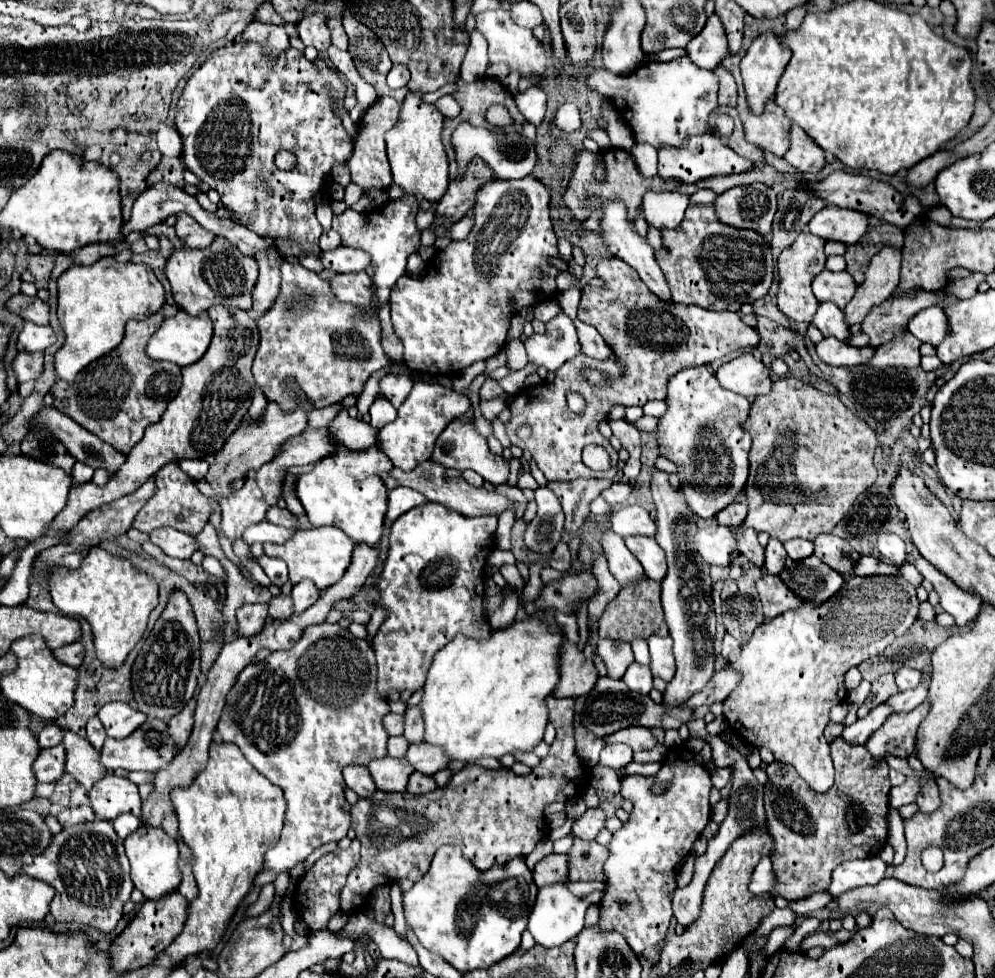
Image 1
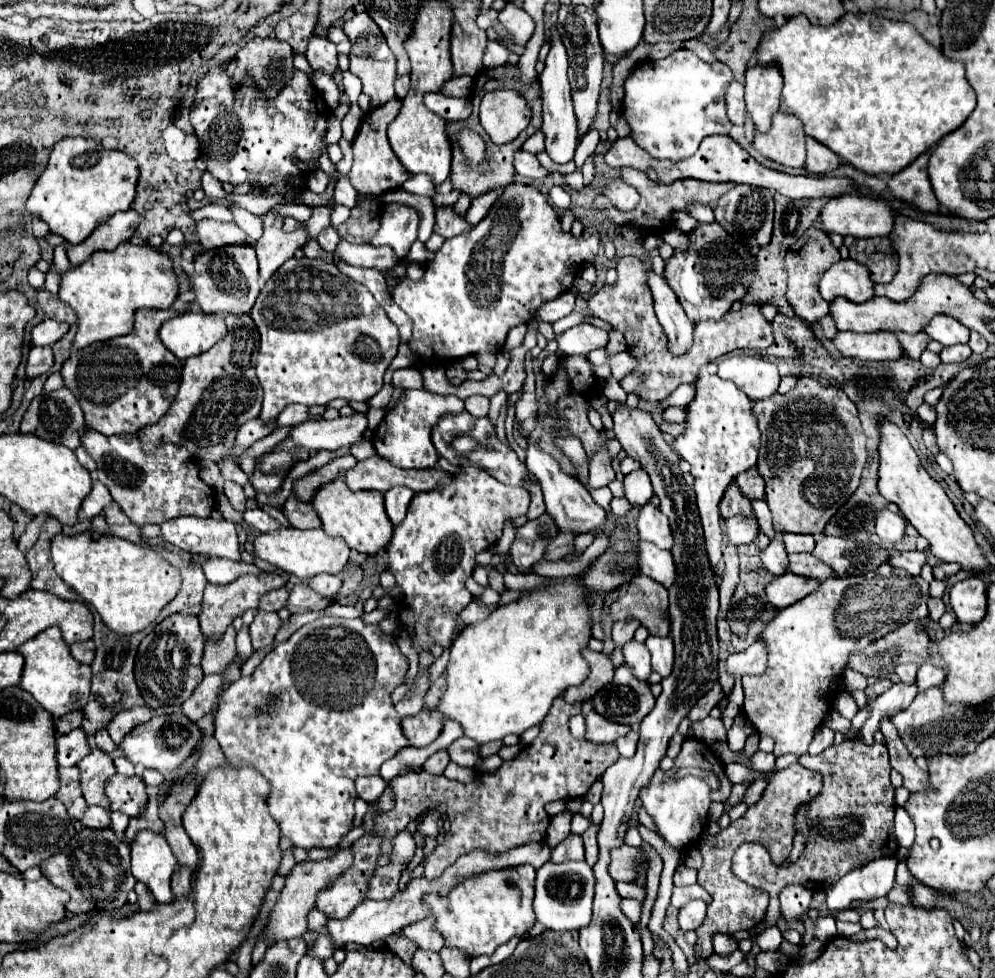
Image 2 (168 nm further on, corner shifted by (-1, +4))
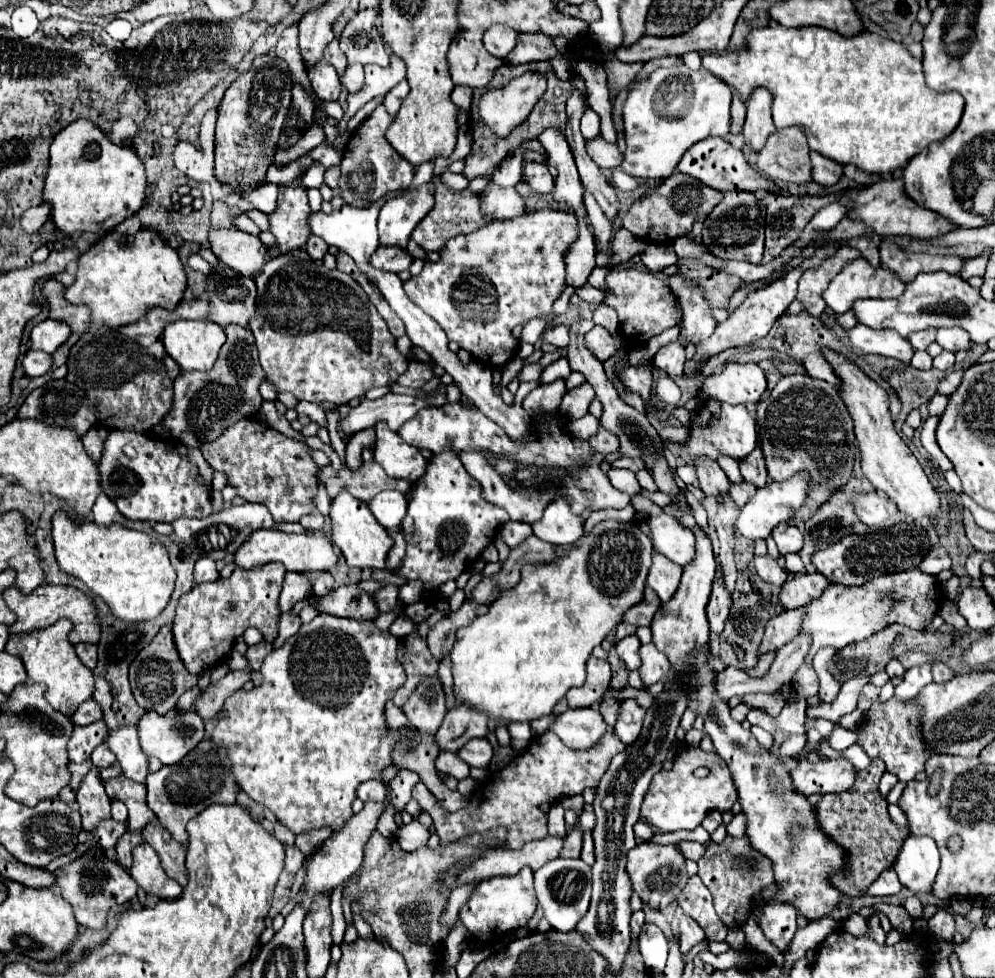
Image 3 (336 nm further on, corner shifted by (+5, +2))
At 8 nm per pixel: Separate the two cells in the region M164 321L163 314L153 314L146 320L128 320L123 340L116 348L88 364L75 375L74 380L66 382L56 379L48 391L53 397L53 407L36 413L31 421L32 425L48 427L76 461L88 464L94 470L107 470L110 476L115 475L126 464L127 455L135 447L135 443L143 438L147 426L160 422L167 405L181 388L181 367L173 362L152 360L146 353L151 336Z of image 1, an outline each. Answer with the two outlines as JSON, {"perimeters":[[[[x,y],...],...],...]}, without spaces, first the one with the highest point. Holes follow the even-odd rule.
{"perimeters":[[[[153,314],[146,320],[128,320],[123,340],[116,348],[88,364],[74,380],[56,379],[48,391],[53,397],[53,407],[128,455],[143,438],[147,426],[160,422],[167,405],[181,388],[181,367],[173,362],[152,360],[146,353],[151,336],[164,321],[163,314]]],[[[52,407],[48,411],[36,413],[31,421],[32,425],[48,427],[76,461],[88,464],[94,470],[104,469],[110,476],[126,464],[127,455],[112,448],[95,434],[76,424],[69,416]]]]}

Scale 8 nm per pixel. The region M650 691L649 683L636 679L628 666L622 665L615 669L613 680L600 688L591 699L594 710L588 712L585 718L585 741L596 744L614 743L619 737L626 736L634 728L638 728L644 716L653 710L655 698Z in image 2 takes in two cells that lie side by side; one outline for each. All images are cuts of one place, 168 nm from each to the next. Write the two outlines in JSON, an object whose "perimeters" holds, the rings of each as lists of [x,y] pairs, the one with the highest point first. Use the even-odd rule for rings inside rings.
{"perimeters":[[[[626,665],[615,669],[613,680],[591,699],[594,710],[605,720],[638,728],[655,703],[649,683],[632,675]]],[[[595,710],[588,712],[585,719],[585,741],[594,742],[596,744],[614,743],[619,737],[626,736],[634,729],[625,724],[605,720],[603,716],[597,714]]]]}

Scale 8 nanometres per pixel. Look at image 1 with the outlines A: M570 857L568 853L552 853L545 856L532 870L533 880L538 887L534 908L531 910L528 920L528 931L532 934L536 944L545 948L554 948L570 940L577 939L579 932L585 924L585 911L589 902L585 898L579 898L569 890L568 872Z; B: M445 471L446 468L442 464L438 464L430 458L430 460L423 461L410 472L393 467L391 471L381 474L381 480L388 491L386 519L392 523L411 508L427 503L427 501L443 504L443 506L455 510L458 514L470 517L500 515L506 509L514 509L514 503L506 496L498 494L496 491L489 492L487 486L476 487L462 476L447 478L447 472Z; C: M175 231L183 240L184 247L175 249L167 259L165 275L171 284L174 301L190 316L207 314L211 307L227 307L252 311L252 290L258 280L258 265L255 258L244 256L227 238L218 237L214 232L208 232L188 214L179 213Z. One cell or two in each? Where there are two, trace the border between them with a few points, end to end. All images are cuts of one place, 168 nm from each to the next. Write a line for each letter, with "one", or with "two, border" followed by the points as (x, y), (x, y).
A: two, border (567, 879), (555, 880), (538, 887)
B: two, border (388, 491), (403, 485), (416, 489), (428, 500)
C: two, border (217, 237), (205, 247), (184, 247)

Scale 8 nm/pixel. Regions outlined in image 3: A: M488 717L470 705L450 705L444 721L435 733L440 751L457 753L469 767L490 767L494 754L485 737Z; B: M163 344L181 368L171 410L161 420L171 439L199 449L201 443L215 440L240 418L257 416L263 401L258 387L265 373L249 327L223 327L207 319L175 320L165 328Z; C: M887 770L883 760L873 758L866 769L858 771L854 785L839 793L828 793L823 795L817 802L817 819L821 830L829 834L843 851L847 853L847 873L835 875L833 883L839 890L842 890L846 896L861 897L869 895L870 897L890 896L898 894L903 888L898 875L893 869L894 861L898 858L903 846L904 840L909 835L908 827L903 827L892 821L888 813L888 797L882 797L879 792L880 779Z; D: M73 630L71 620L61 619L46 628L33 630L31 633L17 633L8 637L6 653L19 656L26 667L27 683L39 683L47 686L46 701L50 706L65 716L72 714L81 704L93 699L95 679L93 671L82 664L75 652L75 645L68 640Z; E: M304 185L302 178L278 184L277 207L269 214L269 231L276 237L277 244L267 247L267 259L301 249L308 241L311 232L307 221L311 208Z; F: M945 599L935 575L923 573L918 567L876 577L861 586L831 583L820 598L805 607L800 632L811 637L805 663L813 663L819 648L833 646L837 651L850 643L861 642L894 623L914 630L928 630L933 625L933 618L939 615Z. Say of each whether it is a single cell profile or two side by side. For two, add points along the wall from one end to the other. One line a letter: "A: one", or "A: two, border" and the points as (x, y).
A: two, border (485, 737), (472, 737), (457, 753)
B: two, border (225, 327), (226, 339), (221, 345), (211, 368), (181, 371)
C: two, border (892, 867), (890, 866), (885, 869), (875, 879), (867, 888), (867, 894)
D: one
E: one
F: one

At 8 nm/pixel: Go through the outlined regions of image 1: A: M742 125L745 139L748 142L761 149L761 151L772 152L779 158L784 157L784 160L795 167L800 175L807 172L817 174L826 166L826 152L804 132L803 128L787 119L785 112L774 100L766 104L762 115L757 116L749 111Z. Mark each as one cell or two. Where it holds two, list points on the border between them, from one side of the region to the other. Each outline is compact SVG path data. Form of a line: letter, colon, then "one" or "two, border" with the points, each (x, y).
A: two, border (792, 123), (789, 131), (789, 146), (785, 156)

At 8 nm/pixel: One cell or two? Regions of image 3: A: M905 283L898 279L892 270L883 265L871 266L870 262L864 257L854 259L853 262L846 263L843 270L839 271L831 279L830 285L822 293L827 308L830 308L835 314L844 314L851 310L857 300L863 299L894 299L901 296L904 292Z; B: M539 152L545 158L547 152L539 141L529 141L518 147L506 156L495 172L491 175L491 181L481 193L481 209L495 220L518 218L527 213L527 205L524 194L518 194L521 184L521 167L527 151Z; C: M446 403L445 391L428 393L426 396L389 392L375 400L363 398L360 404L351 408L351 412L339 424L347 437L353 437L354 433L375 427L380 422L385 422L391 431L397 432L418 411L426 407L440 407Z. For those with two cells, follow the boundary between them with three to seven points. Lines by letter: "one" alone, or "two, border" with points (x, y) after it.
A: one
B: two, border (491, 181), (501, 186), (517, 187)
C: one

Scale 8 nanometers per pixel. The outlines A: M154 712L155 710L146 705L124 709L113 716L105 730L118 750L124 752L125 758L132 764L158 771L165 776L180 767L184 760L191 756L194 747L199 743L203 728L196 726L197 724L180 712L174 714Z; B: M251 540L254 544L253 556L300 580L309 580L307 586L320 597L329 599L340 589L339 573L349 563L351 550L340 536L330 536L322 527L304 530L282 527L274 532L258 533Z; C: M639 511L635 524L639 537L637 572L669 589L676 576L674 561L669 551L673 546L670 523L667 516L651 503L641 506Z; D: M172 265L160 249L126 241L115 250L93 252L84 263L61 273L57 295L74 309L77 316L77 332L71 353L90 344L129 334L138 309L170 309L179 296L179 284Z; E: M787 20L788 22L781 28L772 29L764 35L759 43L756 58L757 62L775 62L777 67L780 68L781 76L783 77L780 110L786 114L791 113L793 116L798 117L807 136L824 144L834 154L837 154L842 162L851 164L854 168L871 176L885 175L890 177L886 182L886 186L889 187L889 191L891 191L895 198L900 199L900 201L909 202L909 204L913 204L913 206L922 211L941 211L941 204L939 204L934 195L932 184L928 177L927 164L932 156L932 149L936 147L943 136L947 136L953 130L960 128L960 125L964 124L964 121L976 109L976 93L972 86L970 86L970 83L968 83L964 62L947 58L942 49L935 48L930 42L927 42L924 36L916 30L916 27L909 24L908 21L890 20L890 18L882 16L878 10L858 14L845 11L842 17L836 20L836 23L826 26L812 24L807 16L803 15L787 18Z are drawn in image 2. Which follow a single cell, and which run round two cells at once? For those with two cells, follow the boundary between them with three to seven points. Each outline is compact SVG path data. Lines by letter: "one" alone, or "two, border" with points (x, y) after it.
A: two, border (153, 713), (145, 721), (136, 725), (116, 744)
B: two, border (338, 575), (321, 572), (308, 579)
C: two, border (639, 539), (647, 540), (657, 547), (668, 550)
D: one
E: two, border (931, 150), (924, 151), (908, 165), (889, 176)

